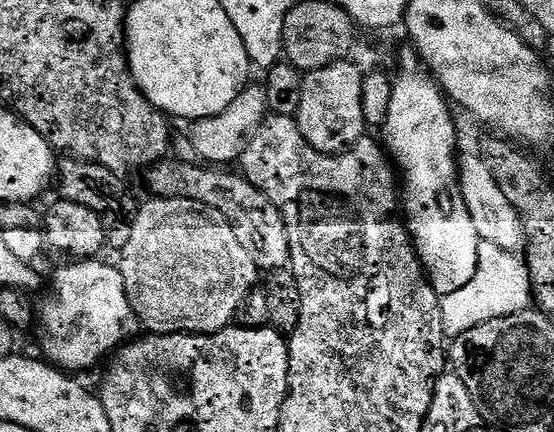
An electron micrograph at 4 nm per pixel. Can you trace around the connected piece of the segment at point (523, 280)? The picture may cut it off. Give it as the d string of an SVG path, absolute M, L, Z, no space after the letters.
M480 242L479 264L477 273L473 273L473 281L469 281L465 289L457 289L457 293L442 296L439 308L444 336L454 337L490 319L521 313L528 310L532 303L531 275L527 272L526 262L516 252Z

